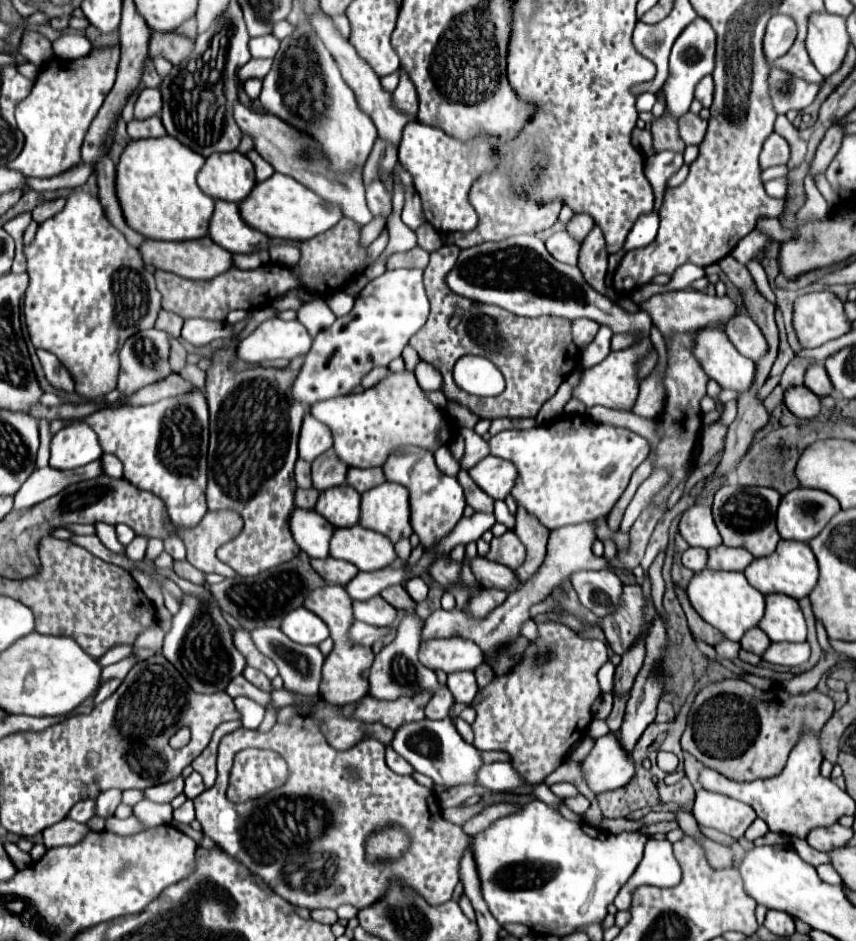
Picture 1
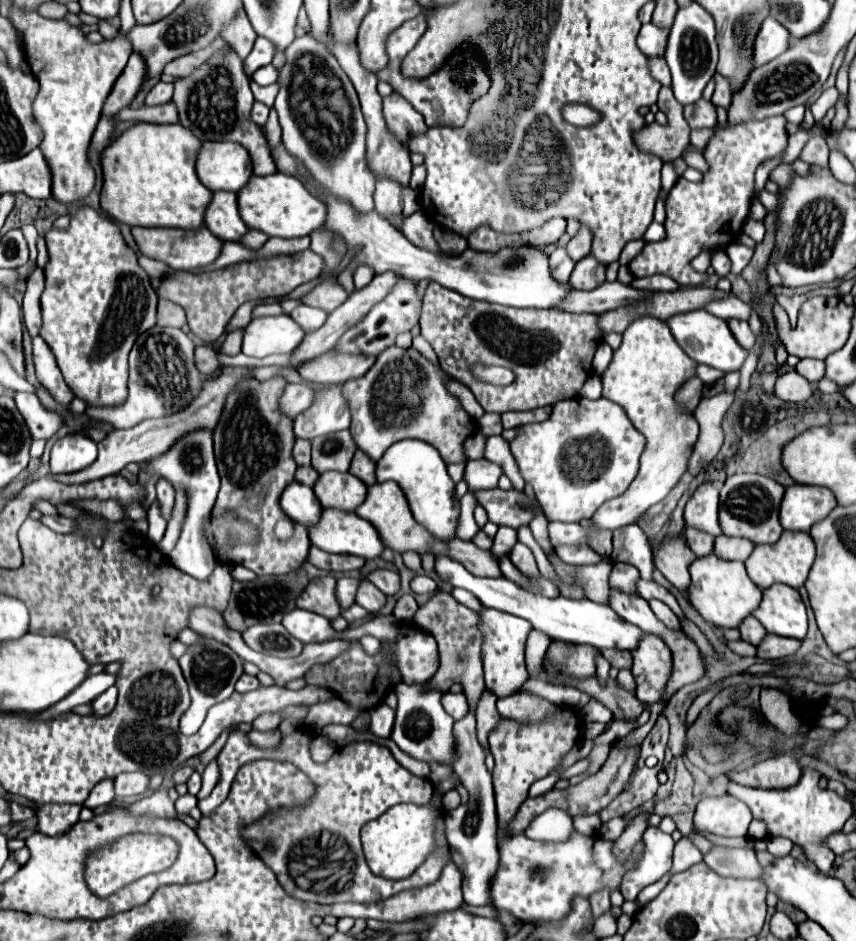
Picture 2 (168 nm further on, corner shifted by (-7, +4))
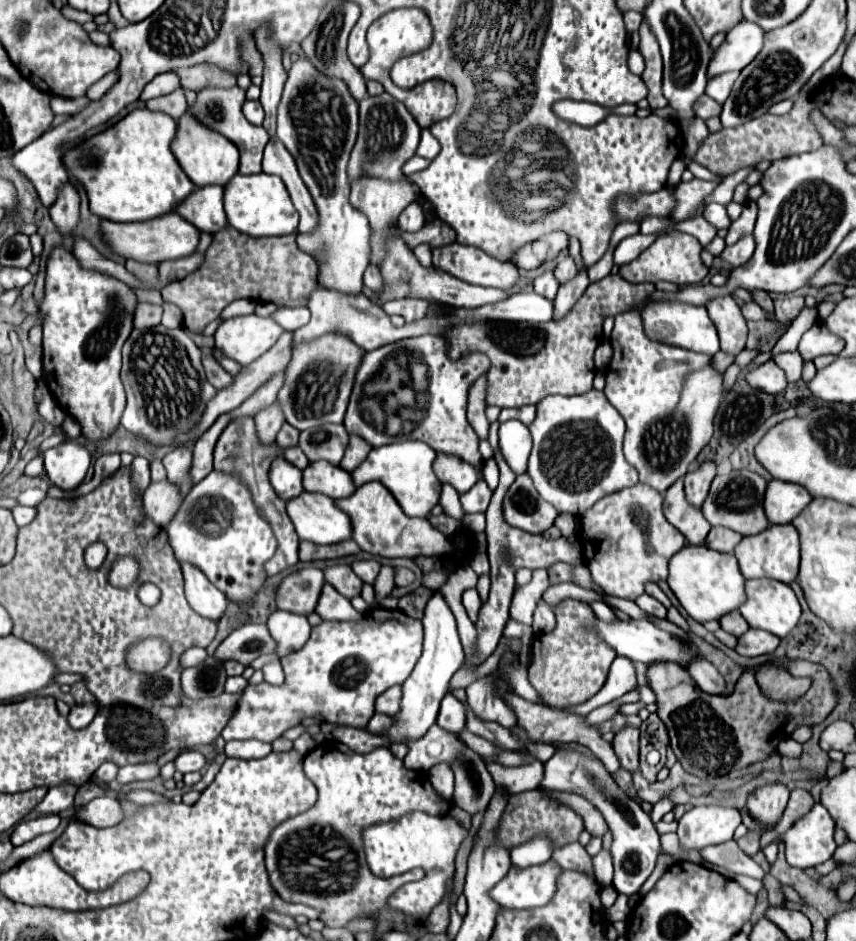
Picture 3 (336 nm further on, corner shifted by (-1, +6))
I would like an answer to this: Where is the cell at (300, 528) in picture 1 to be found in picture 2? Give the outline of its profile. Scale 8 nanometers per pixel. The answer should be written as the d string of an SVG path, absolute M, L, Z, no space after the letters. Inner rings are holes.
M293 480L291 484L287 484L287 488L281 494L281 508L285 510L285 514L303 524L315 524L319 520L321 514L321 502L317 500L317 496L313 494L313 490L297 480Z

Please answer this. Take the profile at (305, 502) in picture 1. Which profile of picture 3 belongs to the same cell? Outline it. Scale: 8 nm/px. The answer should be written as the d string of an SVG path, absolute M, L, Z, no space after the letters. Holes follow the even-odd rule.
M287 448L285 450L285 460L291 462L293 466L297 466L299 470L305 470L309 466L309 460L305 458L305 454L299 448Z

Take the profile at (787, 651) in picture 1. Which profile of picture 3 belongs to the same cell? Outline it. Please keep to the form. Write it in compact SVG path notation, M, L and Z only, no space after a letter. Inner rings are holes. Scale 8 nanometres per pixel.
M749 630L739 638L737 644L737 652L741 656L761 656L761 654L773 654L779 646L779 638L771 632L763 632L763 630Z

